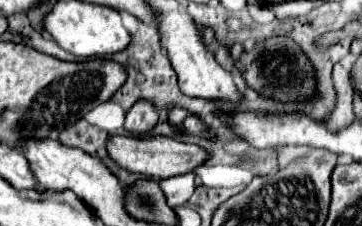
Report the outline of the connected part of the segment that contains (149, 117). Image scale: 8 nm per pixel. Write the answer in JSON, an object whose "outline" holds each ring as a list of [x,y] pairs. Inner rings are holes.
{"outline":[[[137,101],[129,109],[129,113],[125,115],[125,125],[123,127],[133,135],[143,135],[143,133],[149,133],[151,129],[155,129],[157,119],[159,119],[159,113],[157,113],[153,103]]]}

